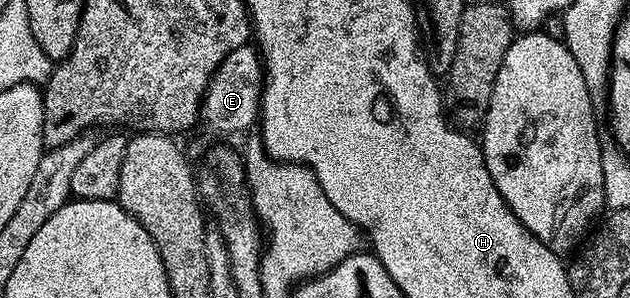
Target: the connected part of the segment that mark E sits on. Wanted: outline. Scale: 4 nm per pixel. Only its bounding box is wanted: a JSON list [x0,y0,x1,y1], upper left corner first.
[201,44,264,134]

